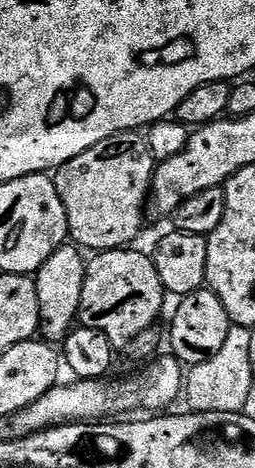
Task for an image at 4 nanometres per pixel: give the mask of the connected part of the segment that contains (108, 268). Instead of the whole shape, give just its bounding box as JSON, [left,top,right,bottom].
[79,249,166,348]

